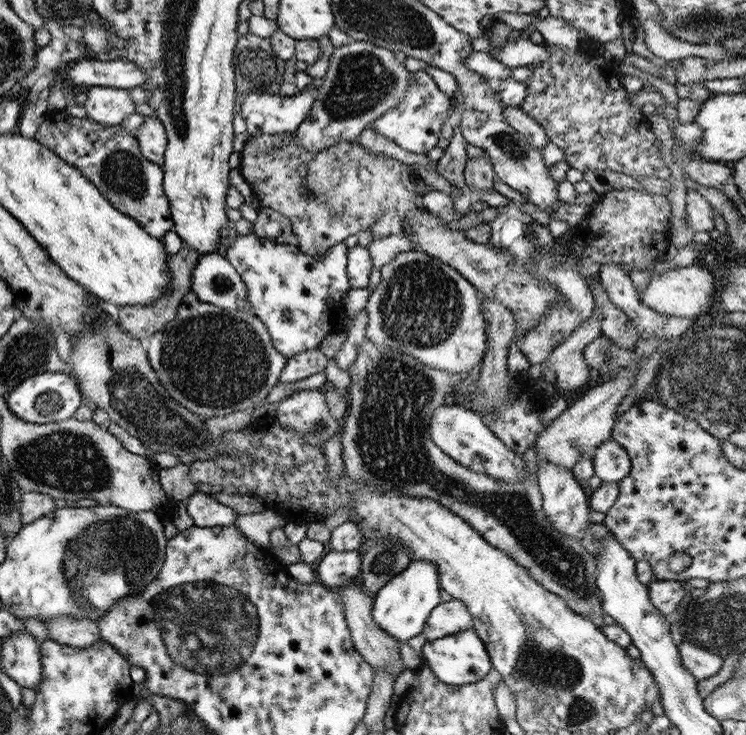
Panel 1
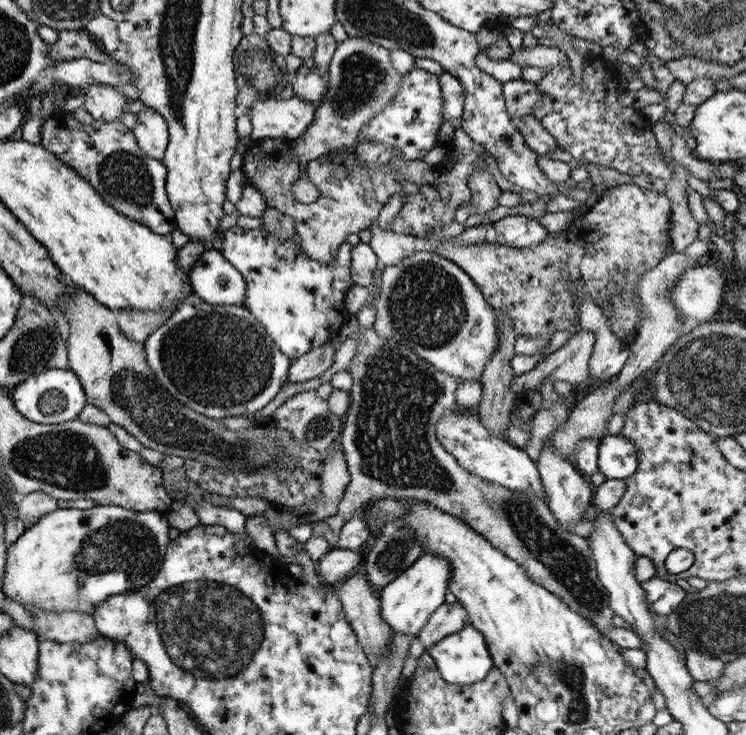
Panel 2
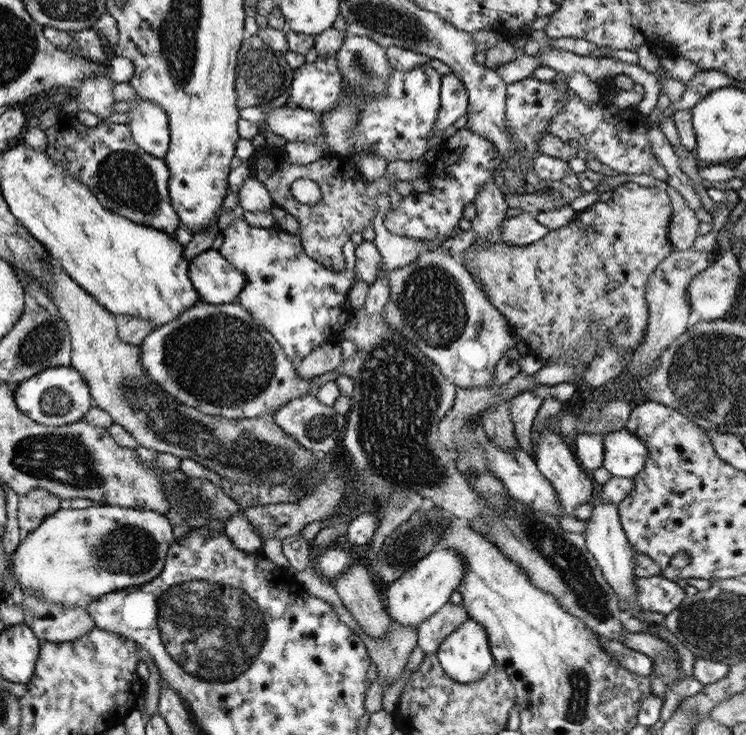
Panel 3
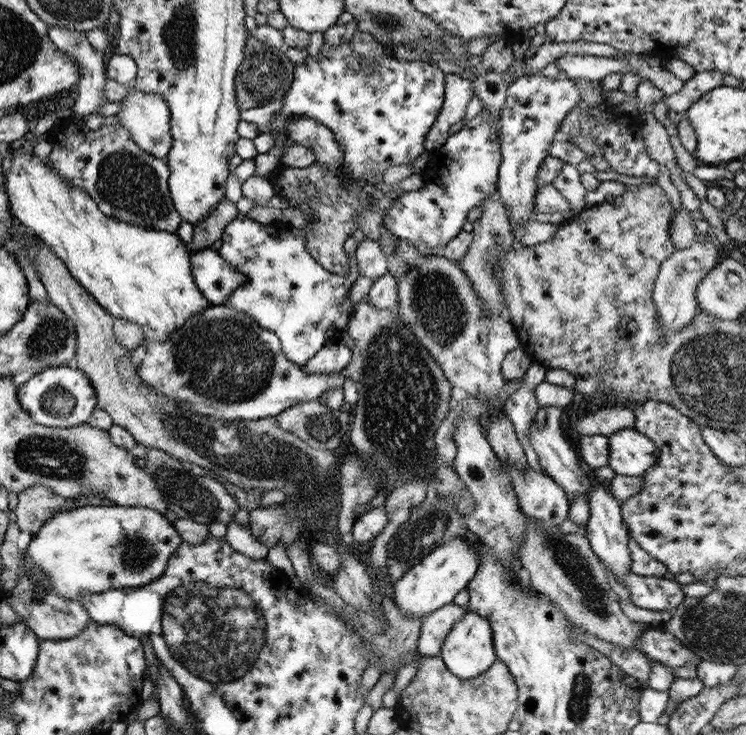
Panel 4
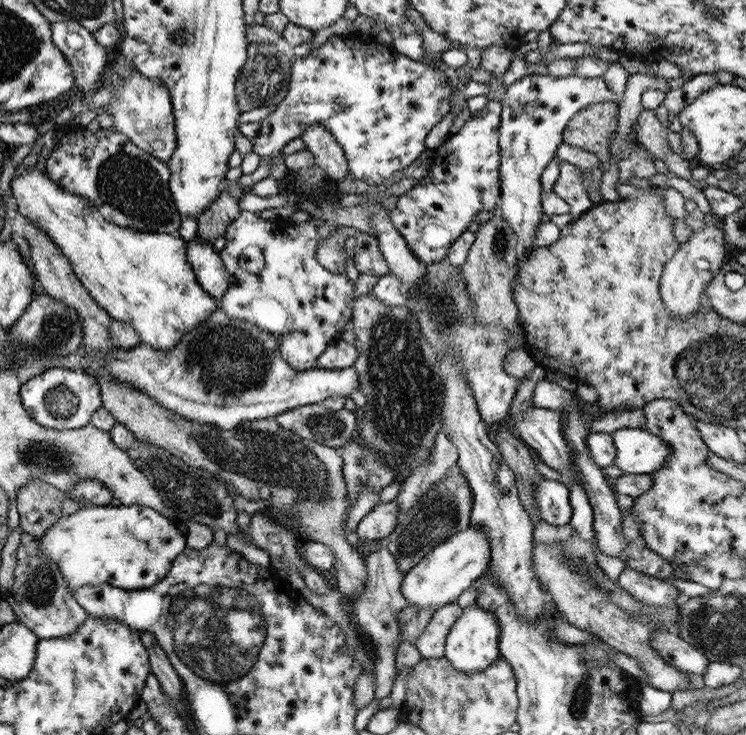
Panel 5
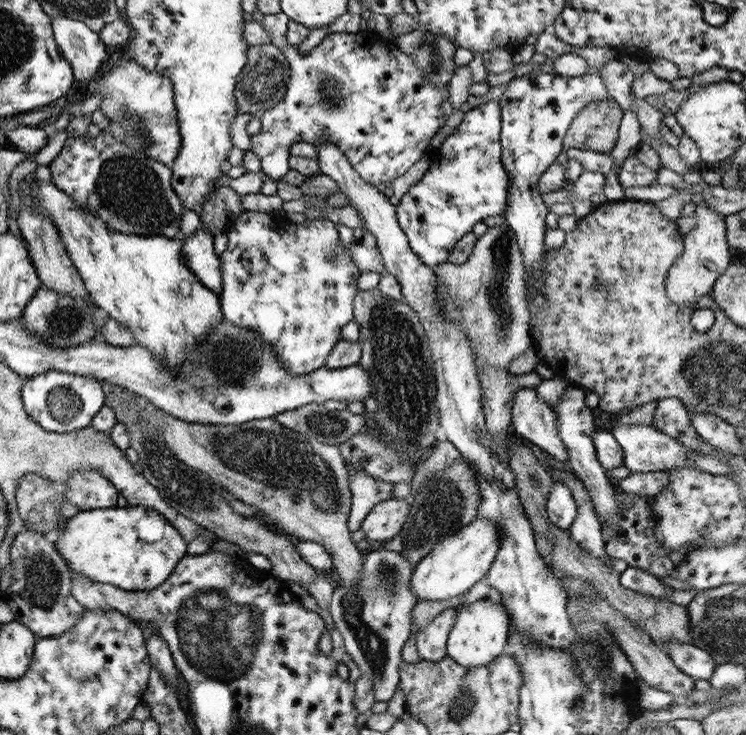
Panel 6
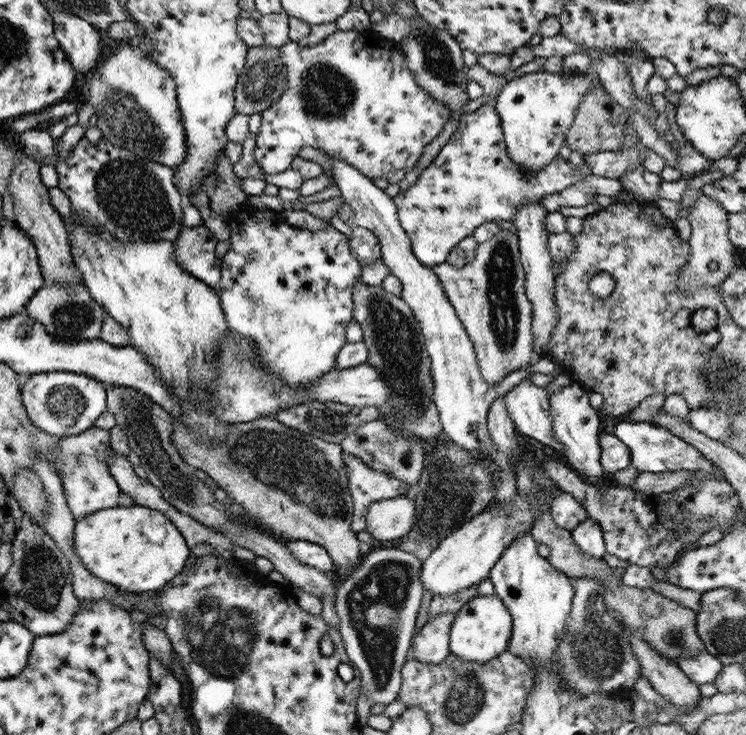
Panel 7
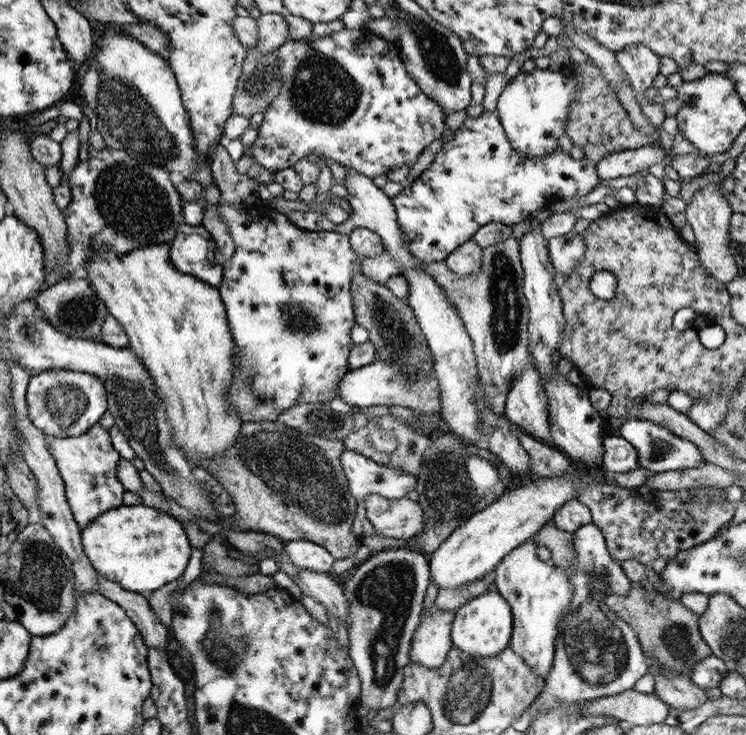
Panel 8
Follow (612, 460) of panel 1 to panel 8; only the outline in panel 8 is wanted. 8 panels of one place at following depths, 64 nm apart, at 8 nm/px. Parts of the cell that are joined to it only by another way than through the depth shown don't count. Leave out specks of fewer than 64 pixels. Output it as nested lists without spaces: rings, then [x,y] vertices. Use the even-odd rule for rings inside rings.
[[[627,420],[619,426],[619,436],[629,442],[637,453],[639,467],[654,473],[695,468],[703,464],[699,449],[687,439],[669,432],[660,424],[648,420]]]

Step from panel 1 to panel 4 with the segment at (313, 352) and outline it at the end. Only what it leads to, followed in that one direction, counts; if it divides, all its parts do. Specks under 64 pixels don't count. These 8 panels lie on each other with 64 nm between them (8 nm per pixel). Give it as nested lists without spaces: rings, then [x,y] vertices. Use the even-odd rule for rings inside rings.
[[[334,341],[323,345],[303,364],[307,373],[337,373],[351,360],[351,349],[343,342]]]

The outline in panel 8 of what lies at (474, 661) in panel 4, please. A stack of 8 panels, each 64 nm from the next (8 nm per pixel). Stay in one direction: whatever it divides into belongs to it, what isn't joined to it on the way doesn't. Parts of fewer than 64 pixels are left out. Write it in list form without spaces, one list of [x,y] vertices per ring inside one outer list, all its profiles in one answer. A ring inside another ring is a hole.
[[[497,592],[482,593],[454,612],[450,624],[451,646],[474,658],[495,656],[509,644],[513,619],[509,604]]]

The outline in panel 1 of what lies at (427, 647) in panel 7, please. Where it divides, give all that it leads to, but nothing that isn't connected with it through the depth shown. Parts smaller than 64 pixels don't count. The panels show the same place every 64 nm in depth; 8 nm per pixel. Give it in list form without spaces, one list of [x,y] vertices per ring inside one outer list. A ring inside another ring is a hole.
[[[459,600],[442,601],[431,610],[420,632],[426,642],[473,628],[471,615]]]

